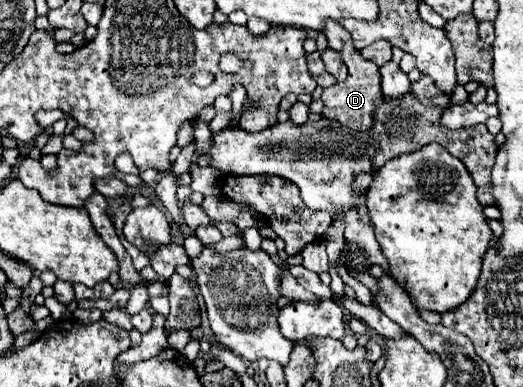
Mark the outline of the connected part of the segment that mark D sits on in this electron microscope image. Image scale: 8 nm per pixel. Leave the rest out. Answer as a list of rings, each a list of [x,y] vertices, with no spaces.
[[[326,20],[324,24],[326,24],[324,34],[328,38],[328,46],[342,56],[342,62],[348,66],[348,78],[342,84],[334,84],[322,92],[322,102],[324,102],[322,116],[348,124],[352,130],[368,132],[372,128],[376,104],[380,104],[380,100],[384,100],[382,92],[380,92],[380,70],[376,64],[372,64],[360,56],[360,52],[352,44],[350,34],[338,22]]]

